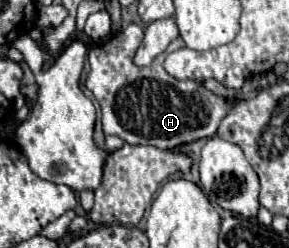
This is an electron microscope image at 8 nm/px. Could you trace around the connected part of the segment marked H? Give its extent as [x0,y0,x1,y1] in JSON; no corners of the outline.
[85,24,233,150]

